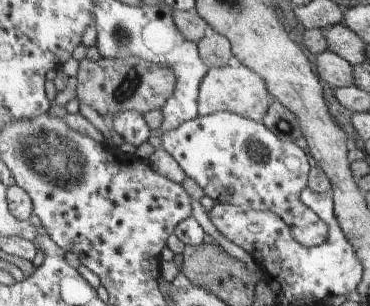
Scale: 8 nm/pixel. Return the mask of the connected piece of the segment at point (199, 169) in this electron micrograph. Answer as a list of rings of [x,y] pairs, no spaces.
[[[222,111],[208,116],[186,121],[179,129],[161,135],[162,147],[178,161],[187,176],[191,177],[216,203],[237,204],[238,206],[269,210],[279,214],[291,227],[296,242],[307,247],[315,247],[327,240],[327,226],[302,202],[299,194],[307,187],[308,159],[296,143],[288,145],[278,135],[272,133],[264,122],[243,117],[235,112]]]

